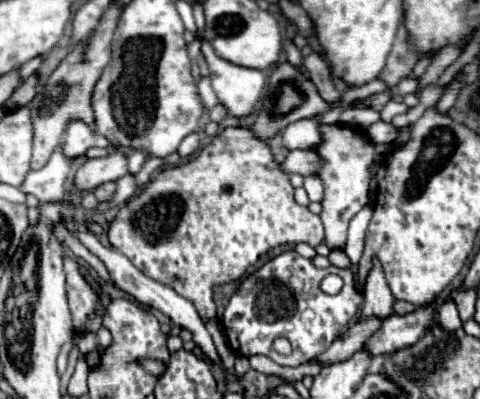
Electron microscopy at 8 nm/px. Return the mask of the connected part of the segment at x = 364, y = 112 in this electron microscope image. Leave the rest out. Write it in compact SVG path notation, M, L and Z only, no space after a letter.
M346 108L340 114L340 122L348 124L348 126L360 126L360 128L368 128L370 124L374 124L378 120L380 120L380 114L372 108Z

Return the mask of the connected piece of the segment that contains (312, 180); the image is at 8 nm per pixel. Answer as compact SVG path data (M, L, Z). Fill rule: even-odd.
M316 174L304 178L304 190L306 190L306 194L308 194L308 198L310 198L312 202L320 202L322 196L324 196L322 182L320 182L320 178L318 178Z

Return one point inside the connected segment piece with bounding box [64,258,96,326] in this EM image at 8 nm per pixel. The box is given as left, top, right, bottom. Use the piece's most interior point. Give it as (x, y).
(81, 298)

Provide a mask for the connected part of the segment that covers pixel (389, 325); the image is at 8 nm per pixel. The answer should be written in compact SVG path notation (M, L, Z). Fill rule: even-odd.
M430 300L424 306L416 306L414 312L404 316L388 316L382 320L382 326L366 340L364 352L370 356L380 354L392 354L396 350L402 350L404 346L412 346L416 342L426 326L438 318L438 304L436 300Z

